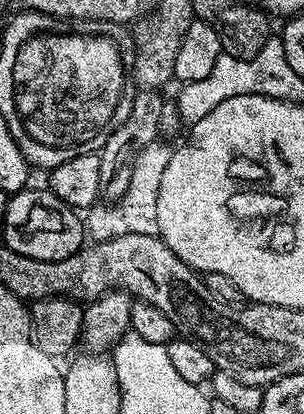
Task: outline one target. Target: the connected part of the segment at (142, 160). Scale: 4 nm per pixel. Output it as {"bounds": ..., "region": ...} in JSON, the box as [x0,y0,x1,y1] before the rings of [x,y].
{"bounds":[85,141,172,241],"region":[[[156,141],[141,149],[141,157],[133,165],[133,177],[129,180],[129,189],[121,193],[108,207],[96,205],[86,212],[85,231],[92,240],[102,241],[113,237],[125,237],[127,233],[145,233],[158,235],[157,225],[157,192],[161,190],[161,177],[169,166],[172,144]]]}

